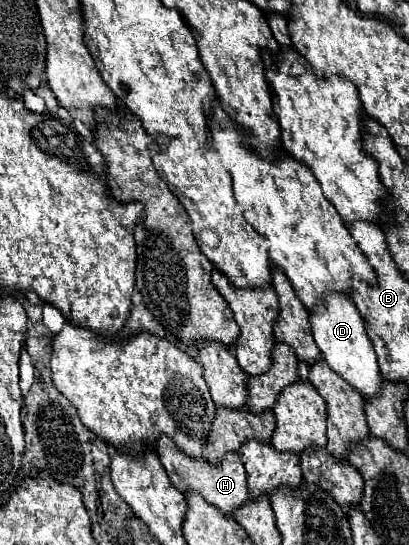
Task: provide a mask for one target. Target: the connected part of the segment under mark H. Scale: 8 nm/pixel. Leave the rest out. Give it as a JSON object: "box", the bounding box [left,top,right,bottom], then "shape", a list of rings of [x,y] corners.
{"box":[155,435,249,515],"shape":[[[161,435],[155,443],[155,451],[171,479],[171,483],[181,491],[181,493],[187,493],[189,489],[195,489],[199,491],[211,505],[219,507],[221,511],[225,511],[227,515],[231,515],[237,507],[241,507],[241,503],[247,501],[249,497],[249,491],[247,491],[247,473],[245,473],[245,467],[241,463],[241,457],[239,453],[225,453],[223,459],[215,465],[215,463],[209,463],[205,457],[197,459],[197,457],[191,457],[187,455],[185,451],[181,453],[181,449],[167,437],[167,435]]]}

